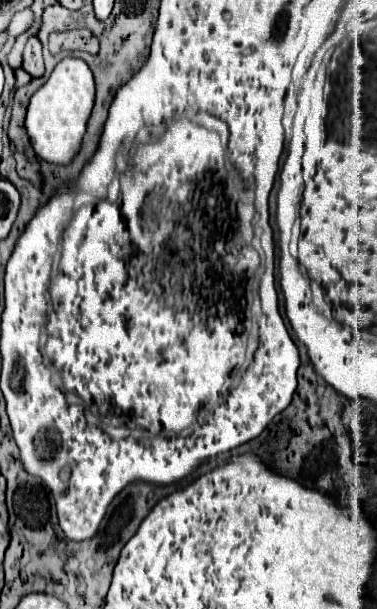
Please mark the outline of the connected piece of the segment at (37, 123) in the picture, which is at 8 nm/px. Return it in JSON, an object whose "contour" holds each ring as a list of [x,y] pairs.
{"contour":[[[64,58],[48,82],[30,98],[26,114],[26,130],[36,156],[50,164],[70,164],[82,148],[88,118],[94,106],[94,76],[80,58]]]}

